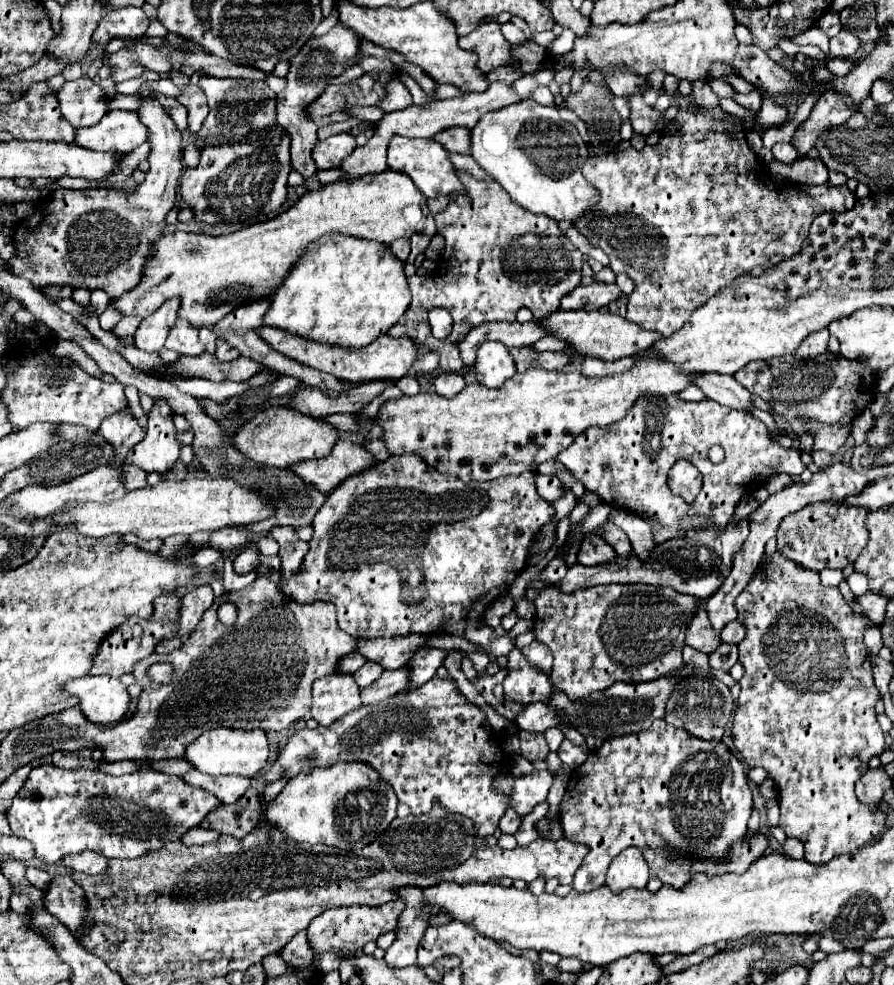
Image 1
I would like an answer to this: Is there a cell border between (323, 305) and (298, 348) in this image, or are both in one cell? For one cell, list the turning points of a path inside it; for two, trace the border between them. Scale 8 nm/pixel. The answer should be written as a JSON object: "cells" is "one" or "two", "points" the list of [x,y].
{"cells":"two","points":[[266,325],[300,335],[300,338],[312,339],[312,342],[345,347]]}

